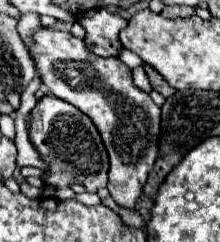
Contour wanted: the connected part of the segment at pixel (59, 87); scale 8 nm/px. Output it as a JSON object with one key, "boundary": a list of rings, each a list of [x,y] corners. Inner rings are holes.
{"boundary":[[[40,26],[32,32],[28,52],[46,92],[76,106],[94,122],[110,156],[110,196],[118,206],[134,208],[158,158],[160,108],[146,92],[140,92],[132,84],[130,68],[124,62],[118,58],[100,58],[90,54],[84,48],[84,42],[74,38],[70,32],[56,32]],[[88,80],[96,82],[88,84]]]}

